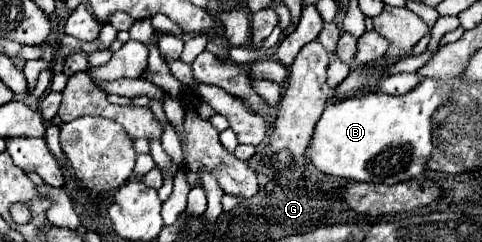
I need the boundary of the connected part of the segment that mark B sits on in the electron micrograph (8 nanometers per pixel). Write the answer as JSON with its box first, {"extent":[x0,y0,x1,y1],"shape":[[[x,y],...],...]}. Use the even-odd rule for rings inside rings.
{"extent":[310,78,454,184],"shape":[[[426,78],[402,96],[384,92],[346,98],[326,106],[312,142],[310,162],[324,174],[356,182],[398,184],[418,178],[432,154],[432,116],[448,102],[454,86]]]}

